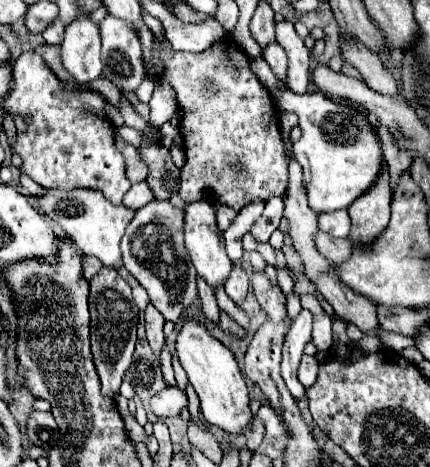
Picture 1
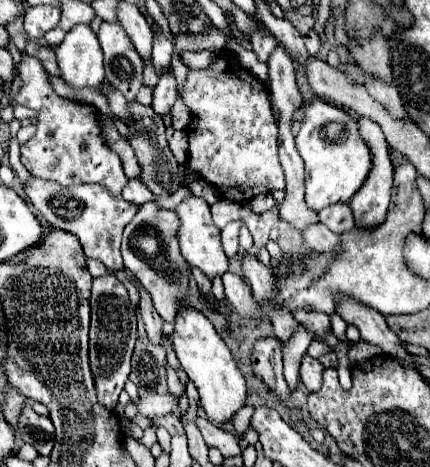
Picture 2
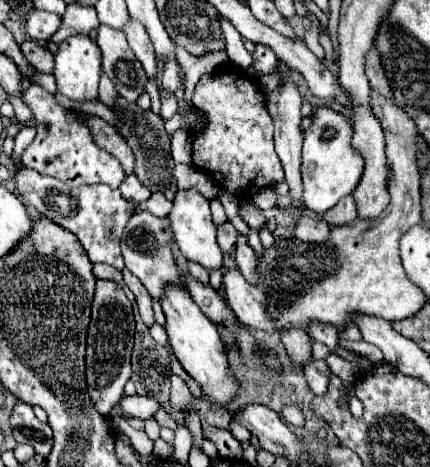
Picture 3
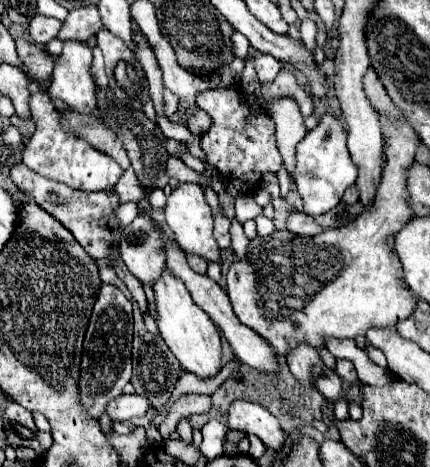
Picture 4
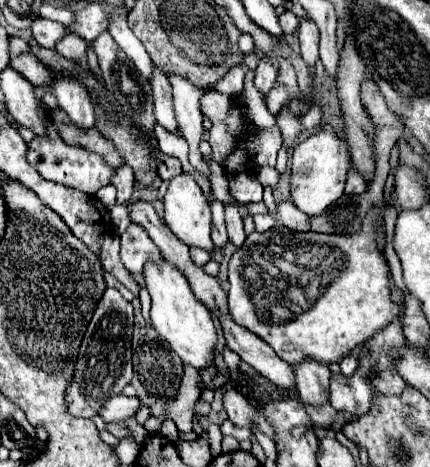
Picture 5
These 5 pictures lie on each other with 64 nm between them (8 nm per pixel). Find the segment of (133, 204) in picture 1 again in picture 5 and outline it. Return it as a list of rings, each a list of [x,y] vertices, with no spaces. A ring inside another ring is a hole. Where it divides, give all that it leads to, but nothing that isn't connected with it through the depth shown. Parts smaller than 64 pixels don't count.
[[[130,166],[118,168],[118,170],[116,170],[116,176],[112,178],[112,184],[114,184],[116,190],[118,190],[116,204],[126,204],[126,202],[132,198],[132,194],[134,194],[134,184],[136,184],[132,168],[130,168]]]

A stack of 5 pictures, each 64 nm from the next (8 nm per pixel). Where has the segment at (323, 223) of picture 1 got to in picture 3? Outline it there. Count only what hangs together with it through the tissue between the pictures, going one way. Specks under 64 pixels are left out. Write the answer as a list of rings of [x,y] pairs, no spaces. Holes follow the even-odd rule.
[[[344,196],[344,200],[340,200],[336,206],[328,208],[328,212],[324,212],[322,220],[326,224],[330,224],[332,228],[338,226],[348,226],[356,220],[356,204],[352,196]]]

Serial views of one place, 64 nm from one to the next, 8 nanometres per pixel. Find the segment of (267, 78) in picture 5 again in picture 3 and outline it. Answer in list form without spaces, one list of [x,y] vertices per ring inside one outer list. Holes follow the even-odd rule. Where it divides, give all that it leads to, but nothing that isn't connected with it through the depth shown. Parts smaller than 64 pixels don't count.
[[[256,44],[252,56],[254,56],[254,64],[256,64],[256,68],[260,68],[262,74],[272,74],[272,72],[276,70],[276,62],[278,62],[278,58],[276,58],[276,54],[272,52],[270,46]]]

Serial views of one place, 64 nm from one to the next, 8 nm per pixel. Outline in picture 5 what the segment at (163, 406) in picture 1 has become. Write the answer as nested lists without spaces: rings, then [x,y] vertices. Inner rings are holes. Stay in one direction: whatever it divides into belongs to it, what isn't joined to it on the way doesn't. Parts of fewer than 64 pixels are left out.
[[[124,394],[112,396],[112,400],[106,400],[104,408],[100,408],[100,416],[104,422],[124,422],[130,416],[136,416],[136,412],[142,408],[142,402],[138,398],[128,398]]]

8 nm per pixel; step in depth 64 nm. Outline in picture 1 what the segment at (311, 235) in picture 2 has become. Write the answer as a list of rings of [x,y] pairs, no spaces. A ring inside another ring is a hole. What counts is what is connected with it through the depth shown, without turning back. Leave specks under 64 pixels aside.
[[[324,232],[316,234],[316,246],[322,256],[332,260],[332,264],[342,264],[352,254],[352,242],[348,238],[342,240],[334,236],[324,236]]]

